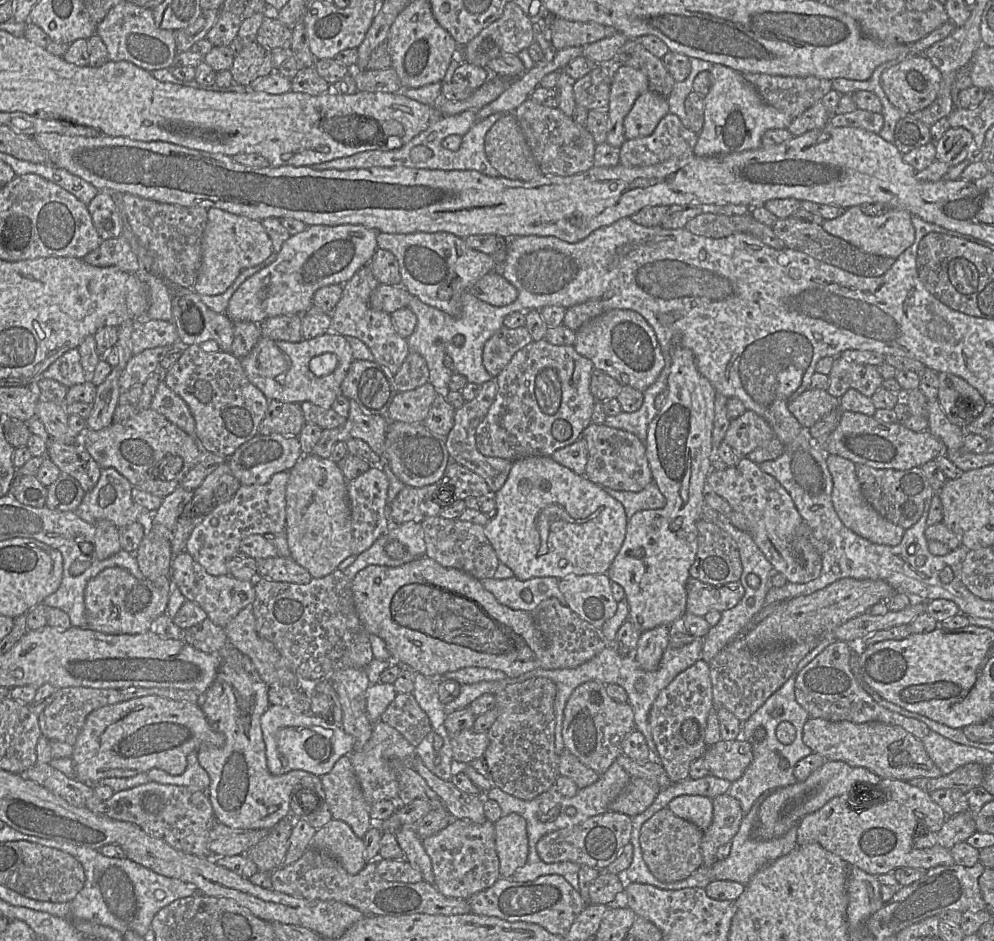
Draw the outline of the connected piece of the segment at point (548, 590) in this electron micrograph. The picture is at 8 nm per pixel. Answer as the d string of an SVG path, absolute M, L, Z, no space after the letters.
M513 576L508 579L486 578L481 584L491 592L498 602L514 609L531 613L548 598L556 598L562 605L567 605L559 589L559 580L555 577L537 577L520 580Z

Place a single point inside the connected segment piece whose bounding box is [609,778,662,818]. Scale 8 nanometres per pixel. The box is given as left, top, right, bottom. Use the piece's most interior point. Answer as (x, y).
(638, 795)

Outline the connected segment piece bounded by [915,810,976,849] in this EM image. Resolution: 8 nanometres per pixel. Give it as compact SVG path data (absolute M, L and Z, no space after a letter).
M967 810L947 817L941 829L937 832L923 832L915 836L915 846L919 849L930 848L939 844L947 849L956 843L966 841L976 832L972 813Z

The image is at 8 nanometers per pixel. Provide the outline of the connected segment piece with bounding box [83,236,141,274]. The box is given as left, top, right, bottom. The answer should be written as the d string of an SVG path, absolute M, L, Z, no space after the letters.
M122 236L105 239L100 246L88 253L84 262L96 267L117 267L118 269L138 274L141 267L138 258L128 241Z

